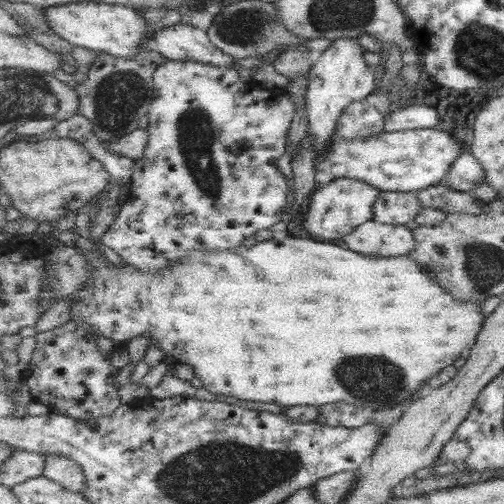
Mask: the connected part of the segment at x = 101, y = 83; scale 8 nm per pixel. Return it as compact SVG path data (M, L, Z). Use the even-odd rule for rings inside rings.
M147 44L143 53L129 59L99 52L97 60L89 66L87 76L81 83L73 85L79 93L80 115L91 120L95 133L105 146L139 129L139 120L150 110L155 95L155 71L165 62L169 59Z

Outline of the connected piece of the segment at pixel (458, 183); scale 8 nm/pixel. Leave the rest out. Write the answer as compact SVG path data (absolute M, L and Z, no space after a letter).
M467 151L455 160L451 172L441 180L447 187L467 192L477 188L481 182L485 183L485 167L473 153Z

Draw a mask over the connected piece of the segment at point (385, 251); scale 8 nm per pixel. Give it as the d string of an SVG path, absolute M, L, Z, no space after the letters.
M365 222L343 238L349 249L368 256L391 258L409 255L417 248L413 229L405 224Z

